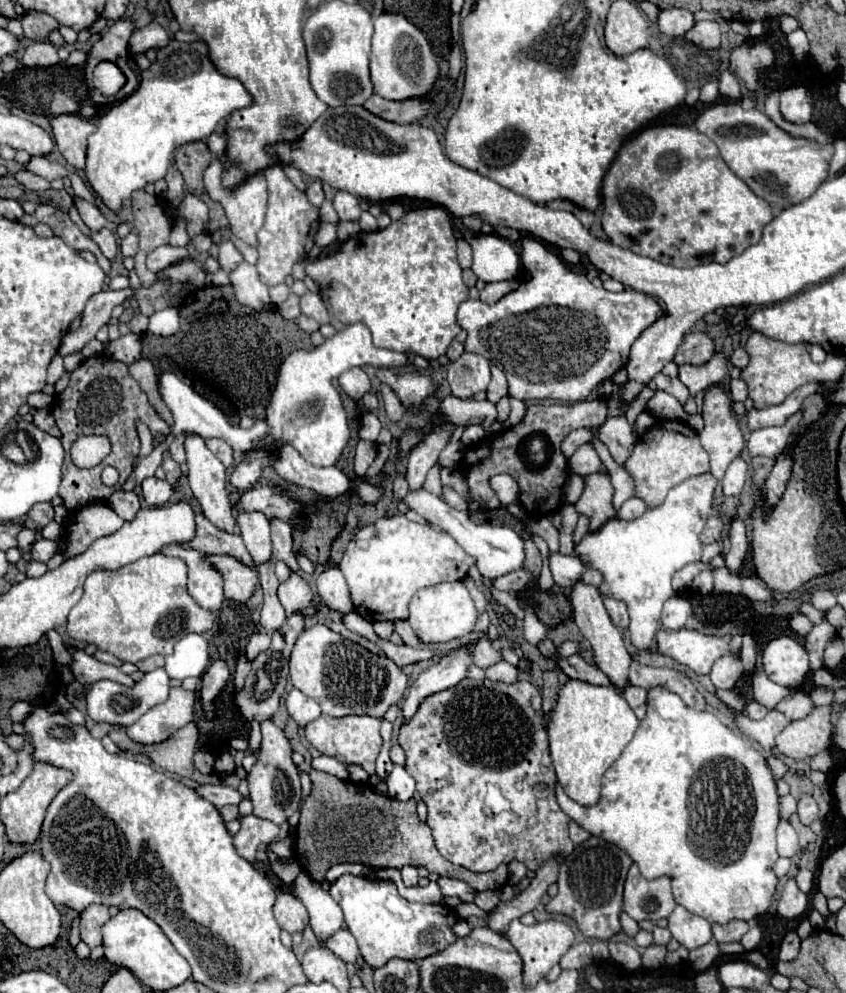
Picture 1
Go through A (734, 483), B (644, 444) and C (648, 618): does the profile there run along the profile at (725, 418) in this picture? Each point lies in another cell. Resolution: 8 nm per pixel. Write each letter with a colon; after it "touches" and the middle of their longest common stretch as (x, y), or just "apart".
A: touches (728, 466)
B: touches (705, 450)
C: touches (713, 476)

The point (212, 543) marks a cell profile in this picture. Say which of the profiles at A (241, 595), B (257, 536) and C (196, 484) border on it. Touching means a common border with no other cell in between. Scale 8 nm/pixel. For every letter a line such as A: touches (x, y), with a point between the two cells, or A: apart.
A: touches (233, 557)
B: touches (248, 550)
C: touches (216, 526)

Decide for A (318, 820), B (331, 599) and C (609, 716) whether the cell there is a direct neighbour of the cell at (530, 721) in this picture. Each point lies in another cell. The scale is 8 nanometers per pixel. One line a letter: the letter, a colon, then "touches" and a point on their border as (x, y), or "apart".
A: touches (455, 863)
B: apart
C: touches (549, 752)

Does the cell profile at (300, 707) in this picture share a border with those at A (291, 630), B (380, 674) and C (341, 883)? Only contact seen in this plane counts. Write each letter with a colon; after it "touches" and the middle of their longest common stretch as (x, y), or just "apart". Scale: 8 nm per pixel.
A: touches (284, 696)
B: touches (309, 696)
C: apart

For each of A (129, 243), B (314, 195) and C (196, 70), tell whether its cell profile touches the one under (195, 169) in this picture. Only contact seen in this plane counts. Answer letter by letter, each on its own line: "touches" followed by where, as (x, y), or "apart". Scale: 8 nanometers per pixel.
A: apart
B: apart
C: touches (185, 143)

